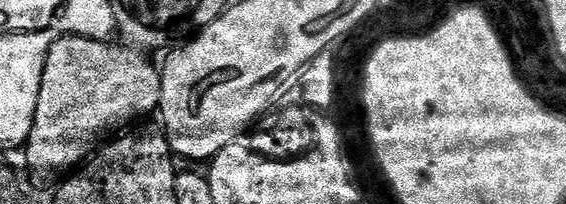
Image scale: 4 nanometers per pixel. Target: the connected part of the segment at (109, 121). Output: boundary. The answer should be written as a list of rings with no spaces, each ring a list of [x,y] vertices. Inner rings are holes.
[[[70,34],[60,35],[53,42],[41,78],[41,94],[37,98],[33,130],[25,145],[27,164],[37,179],[51,180],[54,176],[62,177],[78,169],[108,137],[120,131],[118,128],[122,124],[131,124],[164,103],[165,85],[160,69],[154,68],[137,49],[122,48],[115,43]]]

